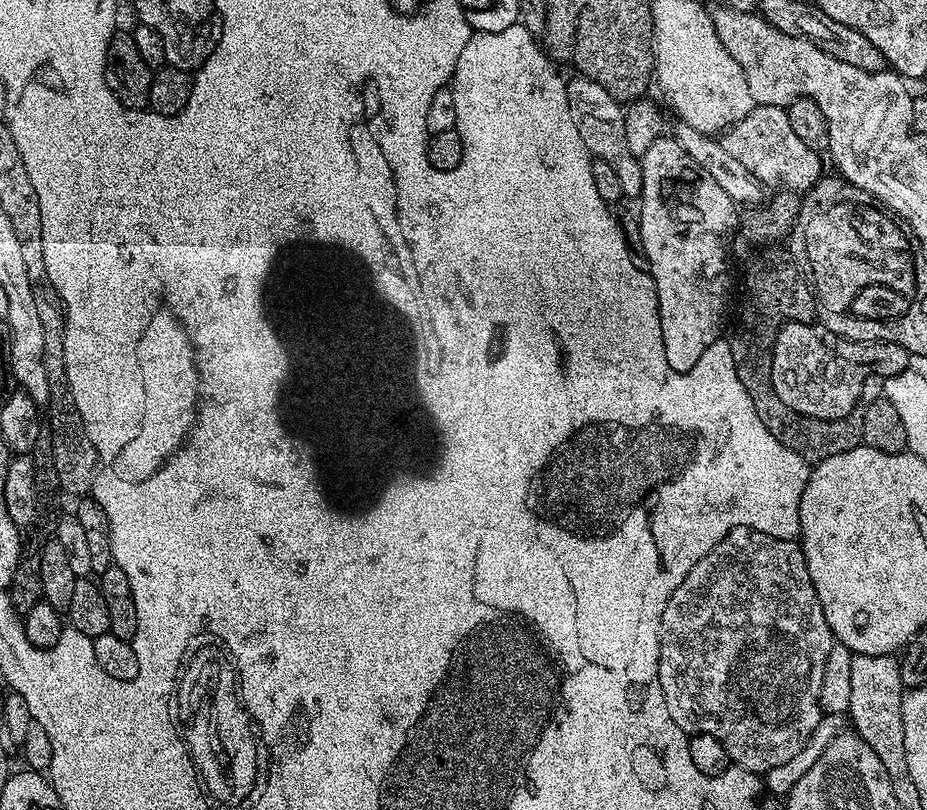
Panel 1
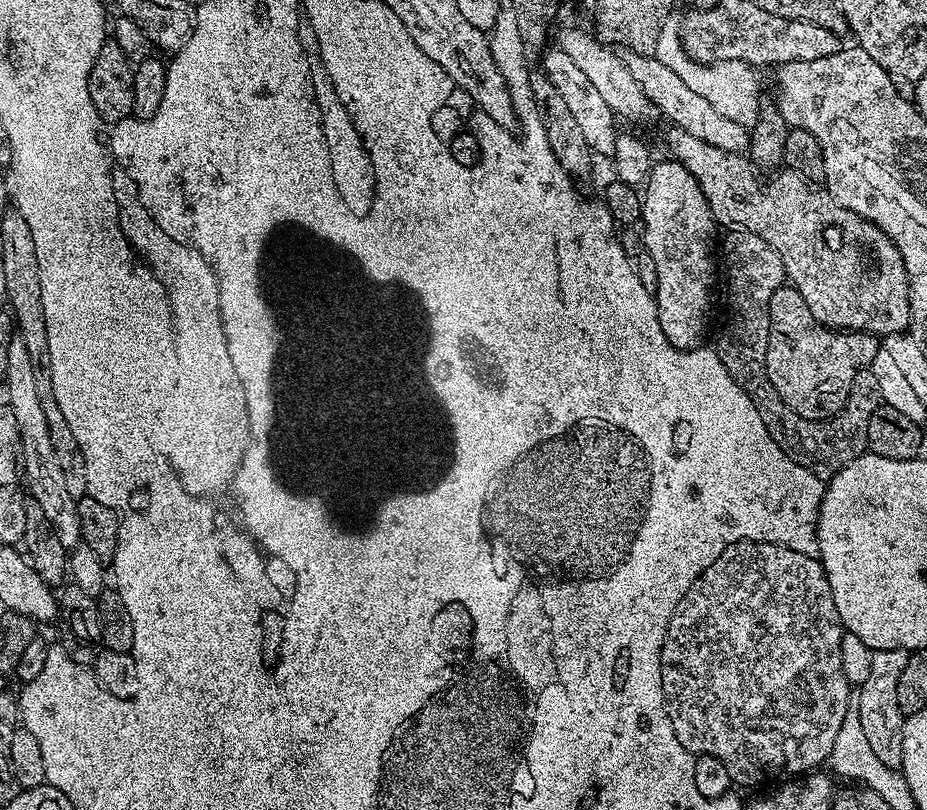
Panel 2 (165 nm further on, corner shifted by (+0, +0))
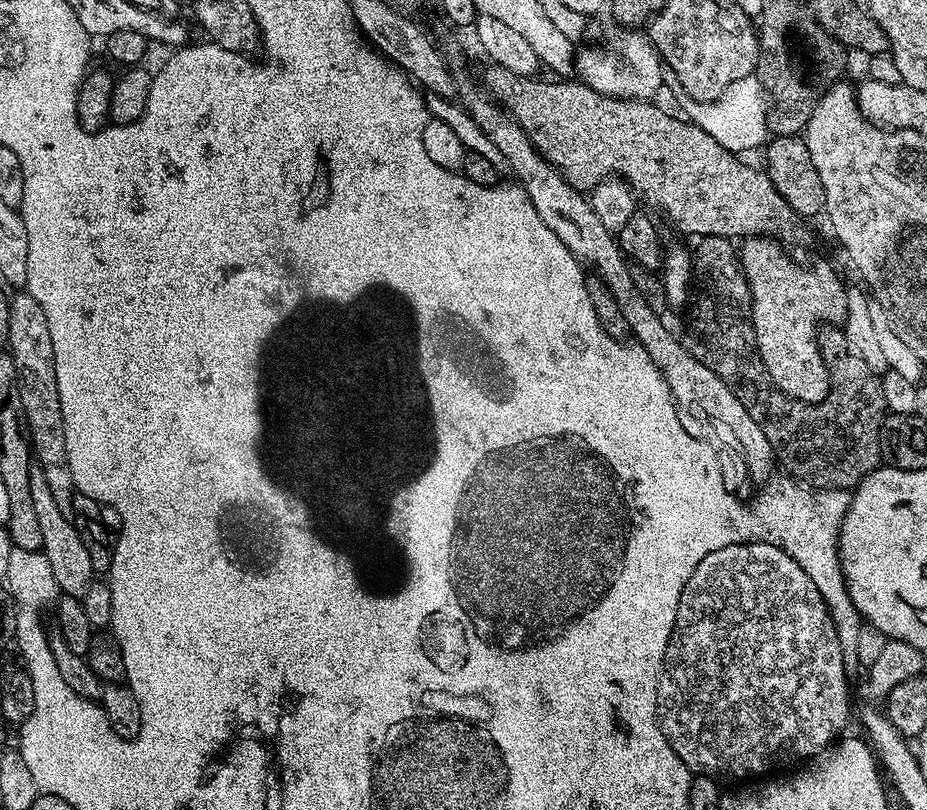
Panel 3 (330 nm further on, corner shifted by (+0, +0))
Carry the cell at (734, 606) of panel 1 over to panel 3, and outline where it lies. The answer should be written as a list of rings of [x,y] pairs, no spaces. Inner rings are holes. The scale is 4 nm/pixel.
[[[735,544],[714,550],[714,554],[706,554],[706,558],[698,562],[698,570],[690,574],[690,582],[686,582],[680,595],[676,625],[668,643],[668,652],[664,655],[664,670],[660,677],[660,728],[688,771],[701,776],[725,776],[728,780],[744,782],[747,776],[764,776],[787,764],[796,766],[807,762],[833,743],[848,724],[850,679],[844,672],[845,657],[844,647],[838,642],[838,630],[834,630],[834,622],[828,613],[828,604],[793,556],[773,544]]]

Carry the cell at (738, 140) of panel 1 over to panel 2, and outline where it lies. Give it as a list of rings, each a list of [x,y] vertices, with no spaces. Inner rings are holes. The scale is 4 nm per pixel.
[[[632,54],[627,57],[626,63],[630,74],[634,74],[634,82],[642,86],[642,90],[654,102],[657,111],[668,118],[667,123],[671,127],[681,128],[686,134],[694,134],[694,138],[708,142],[710,146],[716,146],[723,152],[743,153],[747,149],[749,129],[734,122],[734,118],[718,114],[718,110],[714,110],[714,106],[710,106],[710,102],[706,102],[702,94],[694,94],[694,90],[690,90],[690,86],[686,86],[686,82],[682,82],[682,78],[678,78],[678,74],[670,70],[670,66],[662,66],[662,62],[657,60],[655,55]]]

